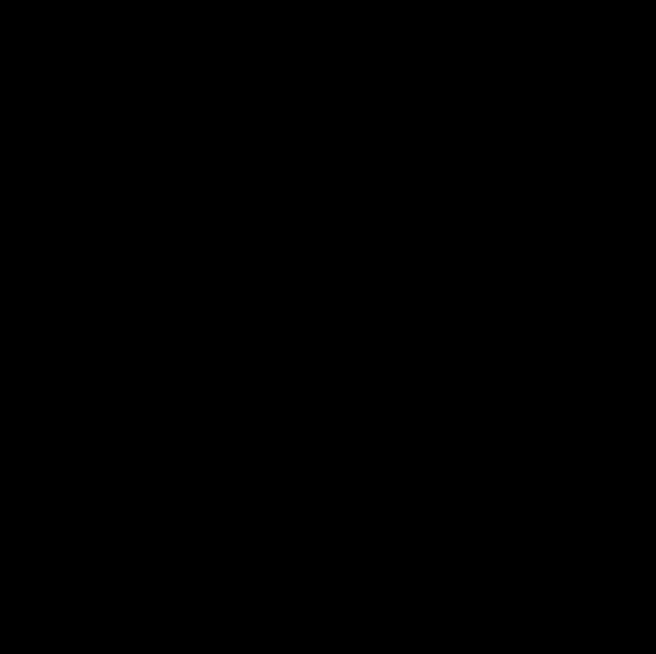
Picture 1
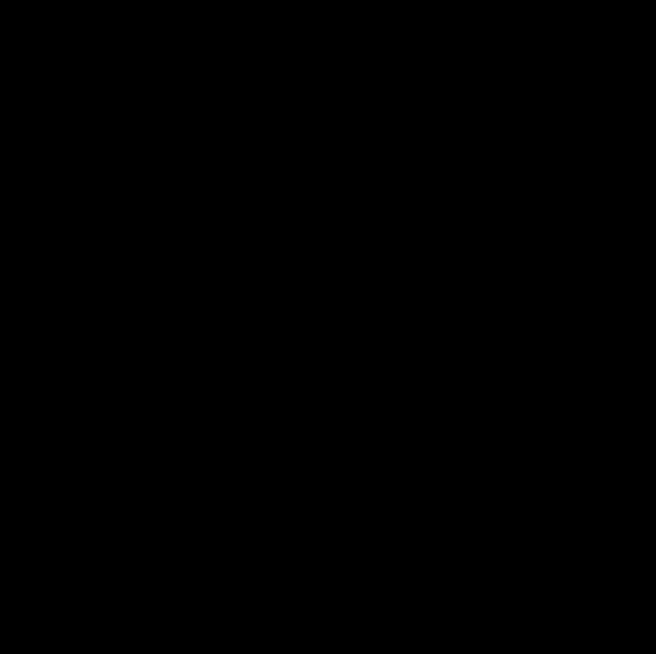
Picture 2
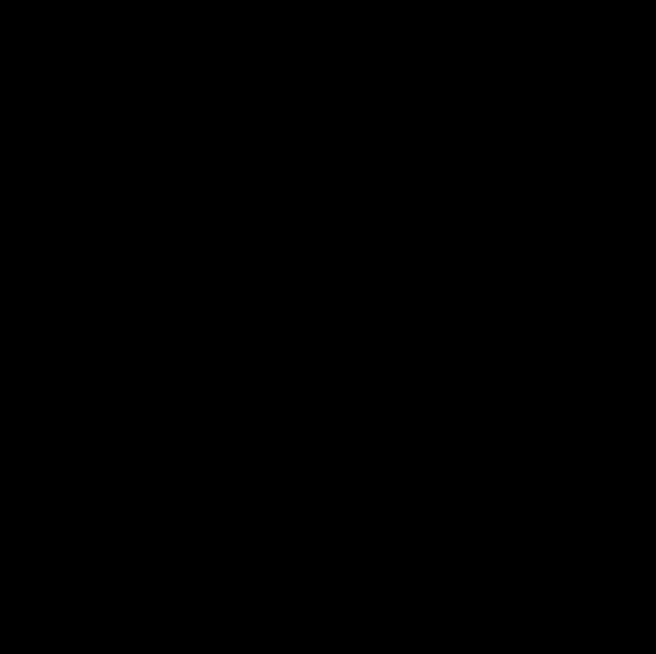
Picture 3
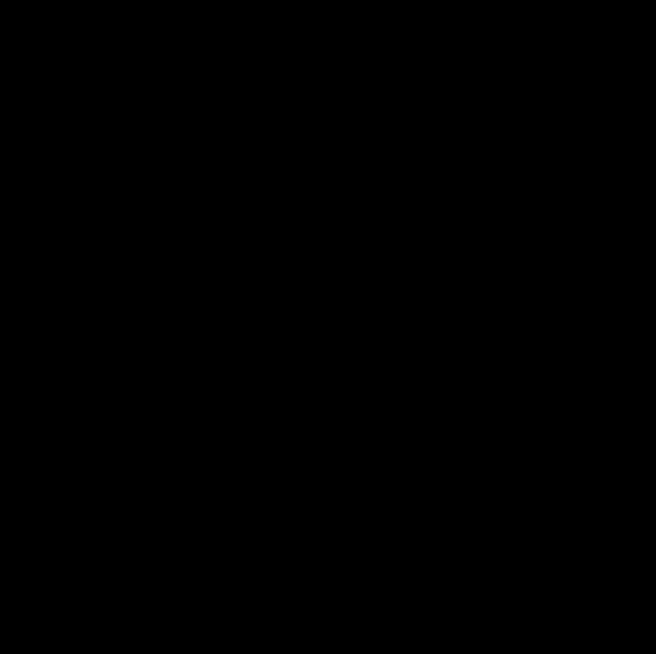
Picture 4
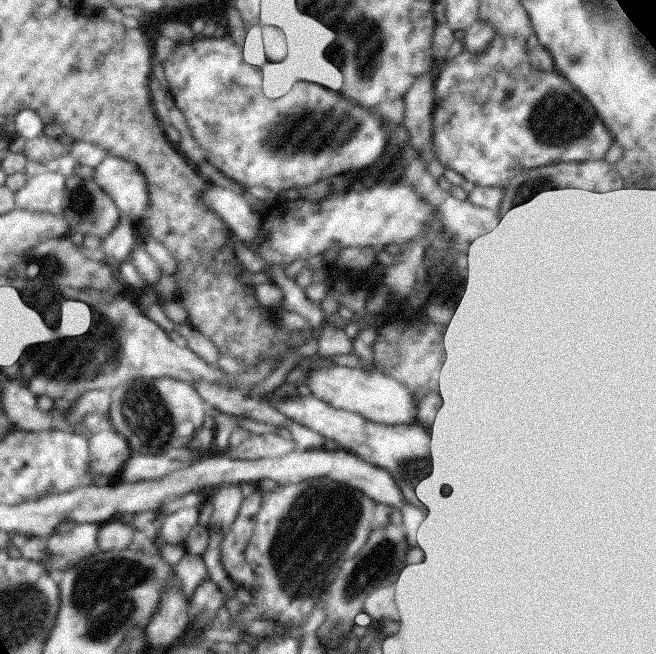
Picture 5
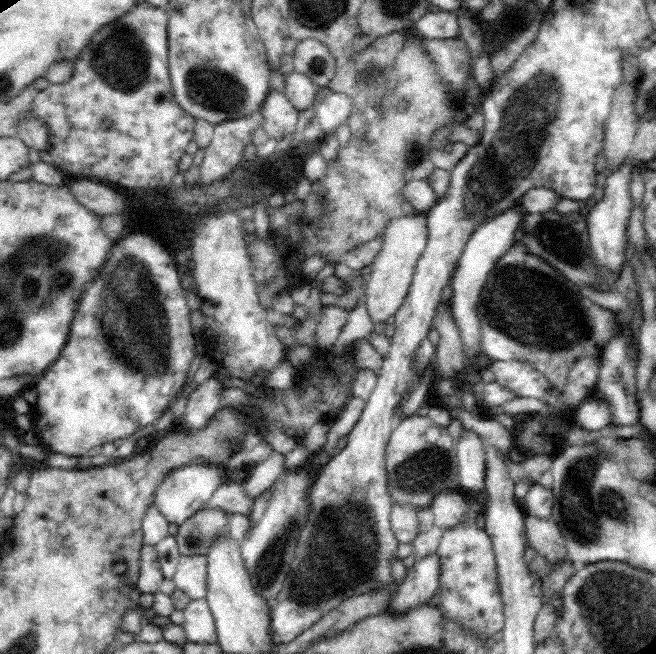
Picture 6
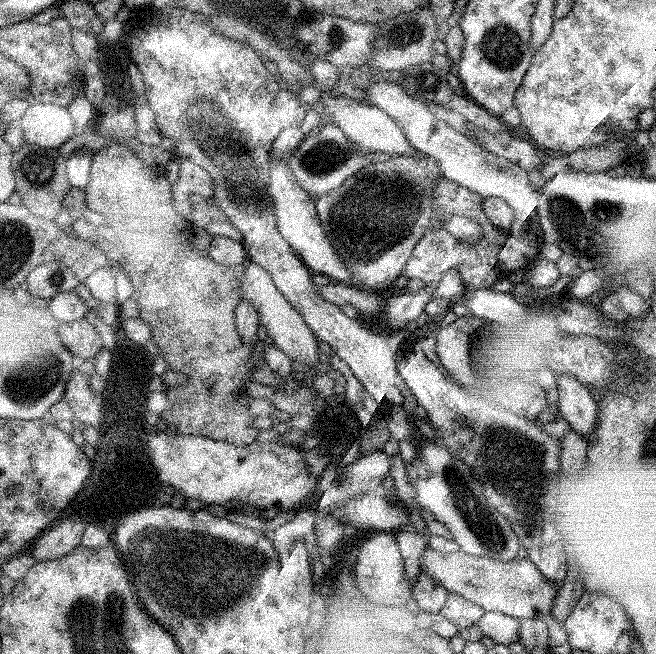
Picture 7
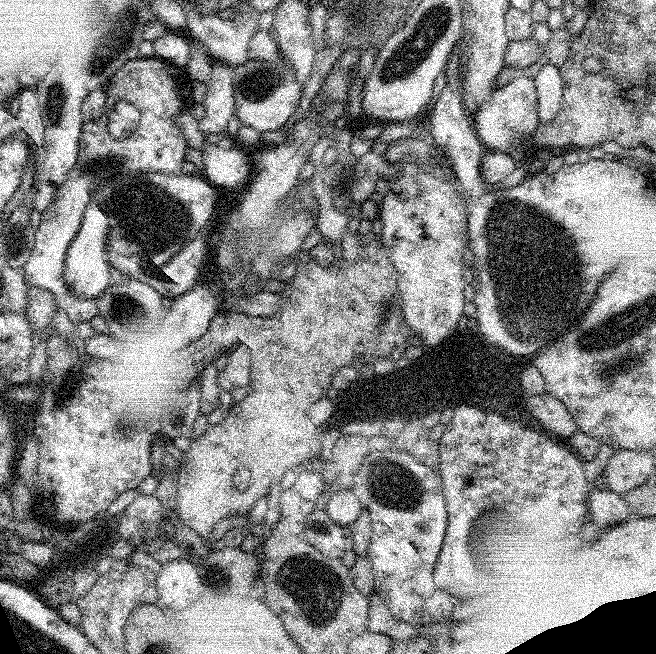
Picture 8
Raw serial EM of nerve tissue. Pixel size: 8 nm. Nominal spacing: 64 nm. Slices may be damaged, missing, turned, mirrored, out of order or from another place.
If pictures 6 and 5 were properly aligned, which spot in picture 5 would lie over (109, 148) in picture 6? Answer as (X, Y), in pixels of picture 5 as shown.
(471, 104)

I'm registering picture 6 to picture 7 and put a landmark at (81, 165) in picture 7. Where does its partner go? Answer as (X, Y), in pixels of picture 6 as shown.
(427, 28)

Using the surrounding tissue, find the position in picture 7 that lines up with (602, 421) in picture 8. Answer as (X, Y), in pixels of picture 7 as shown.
(32, 591)

